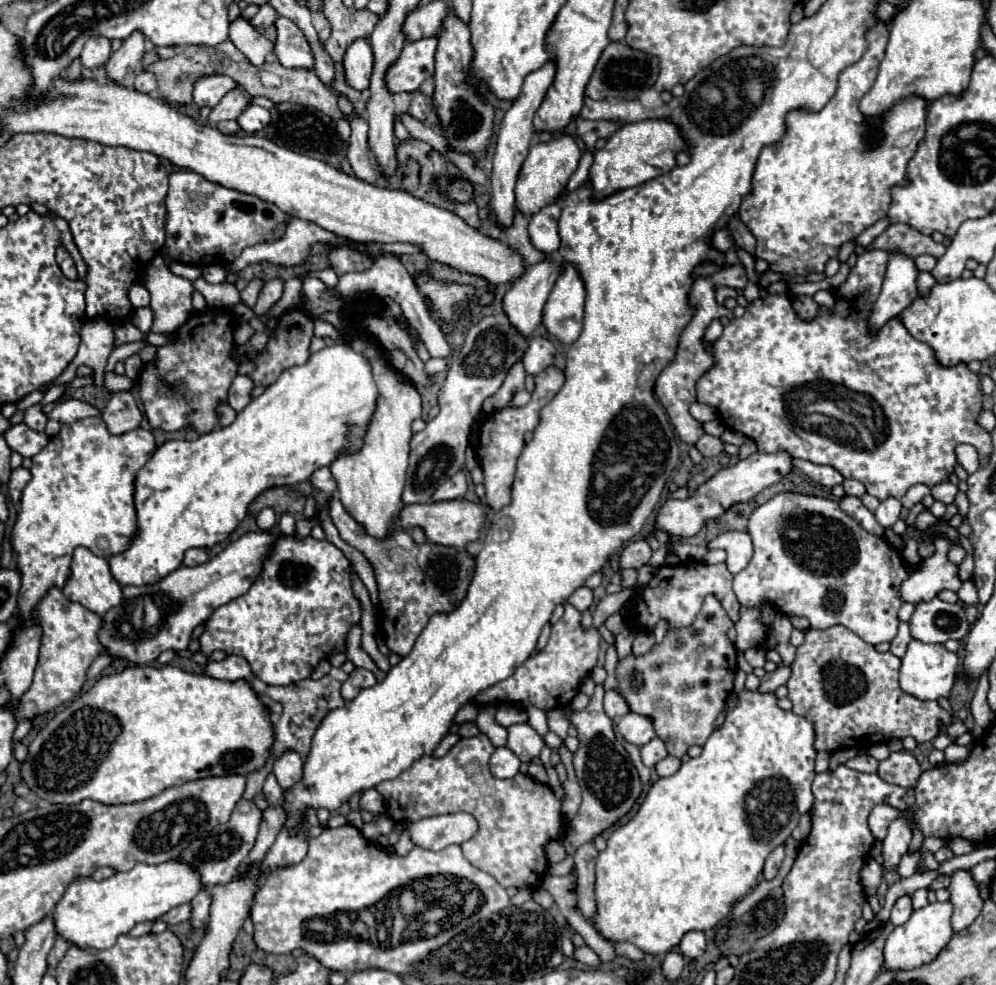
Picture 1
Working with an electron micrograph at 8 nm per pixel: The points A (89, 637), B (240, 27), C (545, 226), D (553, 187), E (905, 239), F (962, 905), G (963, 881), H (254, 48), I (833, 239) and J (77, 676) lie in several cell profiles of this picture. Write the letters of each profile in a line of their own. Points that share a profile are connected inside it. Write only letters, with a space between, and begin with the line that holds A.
A J
B H
C
D
E
F G
I

